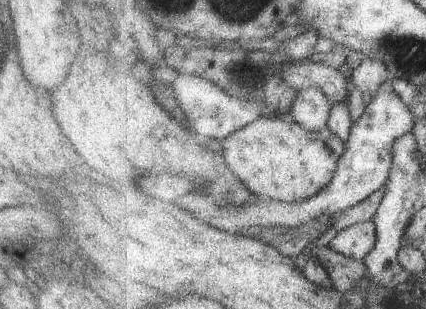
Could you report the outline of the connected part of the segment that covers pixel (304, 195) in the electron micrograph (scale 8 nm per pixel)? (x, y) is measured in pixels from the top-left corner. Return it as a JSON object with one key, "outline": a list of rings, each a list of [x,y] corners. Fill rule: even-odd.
{"outline":[[[261,117],[222,140],[225,162],[247,188],[261,198],[303,202],[323,192],[334,179],[346,147],[329,127],[311,132],[291,118]]]}

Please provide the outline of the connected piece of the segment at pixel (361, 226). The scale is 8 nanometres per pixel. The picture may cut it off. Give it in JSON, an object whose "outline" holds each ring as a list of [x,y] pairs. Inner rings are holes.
{"outline":[[[369,220],[340,230],[329,242],[333,250],[345,256],[364,260],[377,244],[376,226]]]}

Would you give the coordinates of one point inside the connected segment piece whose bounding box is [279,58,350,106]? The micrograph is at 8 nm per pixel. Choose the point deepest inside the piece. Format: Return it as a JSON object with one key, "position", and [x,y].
{"position":[307,74]}

